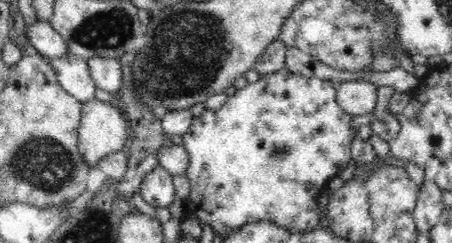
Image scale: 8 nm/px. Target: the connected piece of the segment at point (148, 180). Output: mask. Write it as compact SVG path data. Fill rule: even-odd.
M160 165L144 176L140 185L140 196L154 208L167 208L175 201L172 175Z

